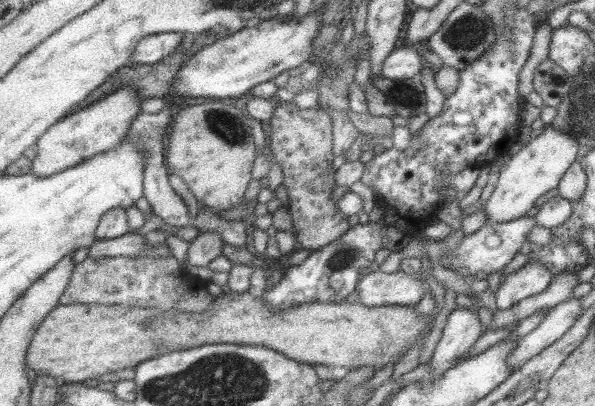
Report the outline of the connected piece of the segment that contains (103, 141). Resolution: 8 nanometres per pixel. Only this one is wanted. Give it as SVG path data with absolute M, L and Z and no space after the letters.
M127 86L117 90L115 94L105 96L103 100L91 104L54 124L39 140L38 155L33 158L31 172L50 177L57 172L67 171L73 166L89 162L91 158L105 154L109 150L120 147L129 136L131 127L142 113L142 102L137 86Z

